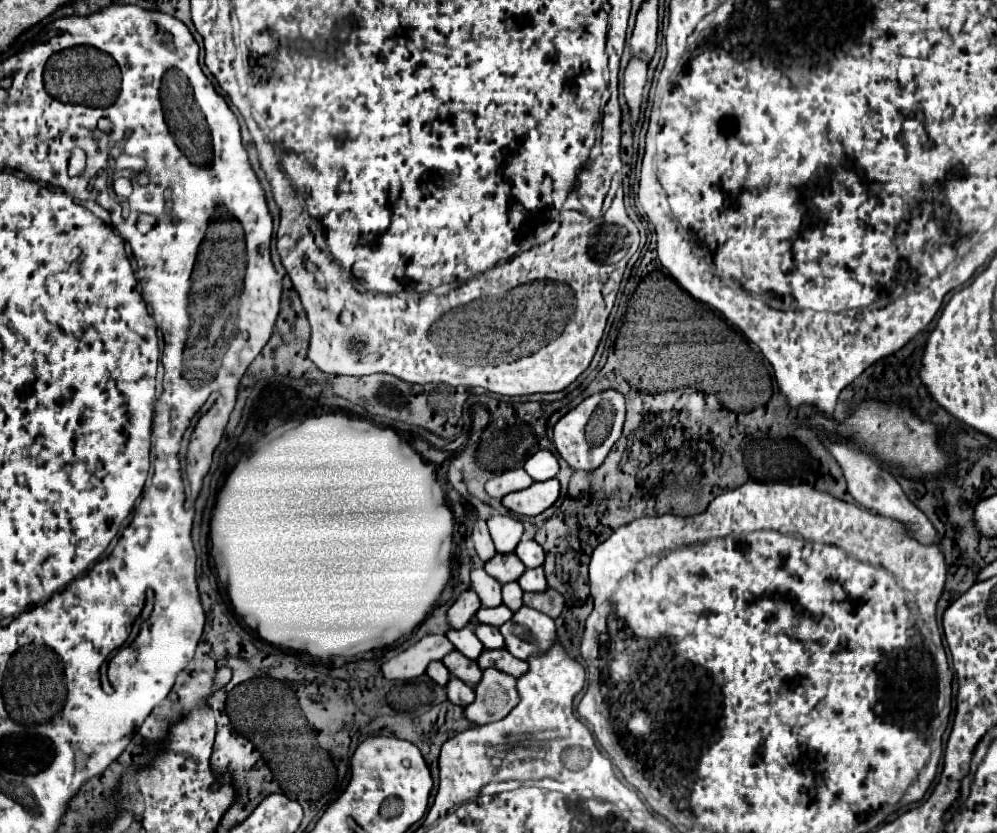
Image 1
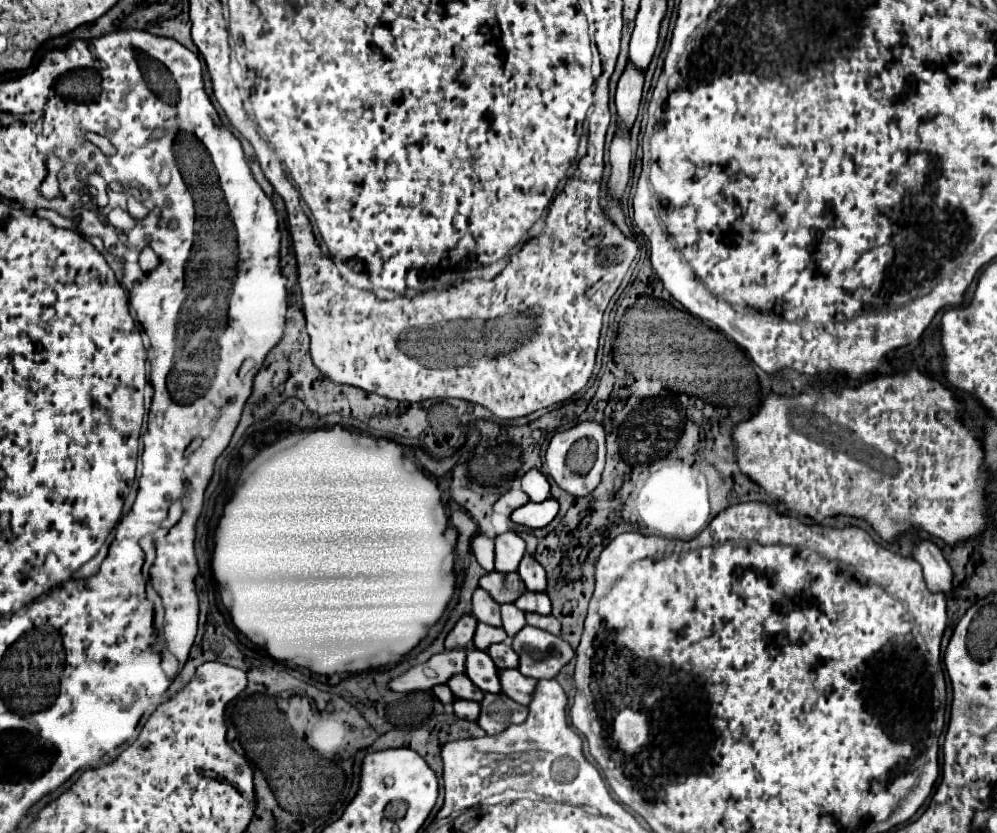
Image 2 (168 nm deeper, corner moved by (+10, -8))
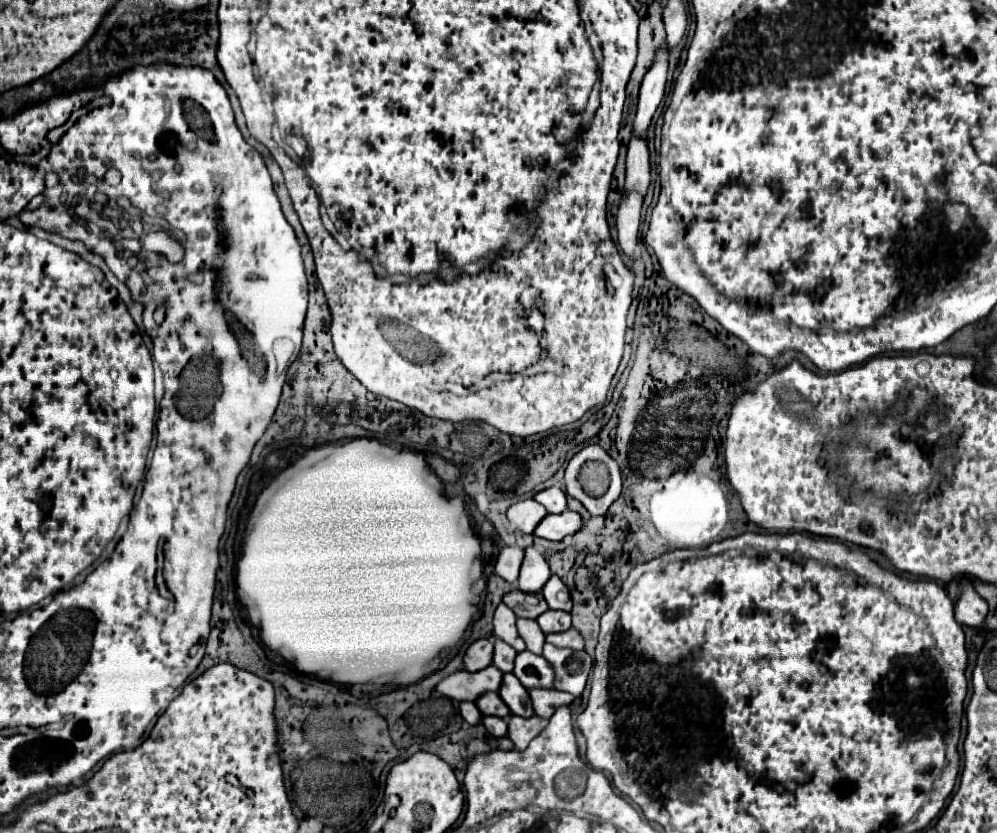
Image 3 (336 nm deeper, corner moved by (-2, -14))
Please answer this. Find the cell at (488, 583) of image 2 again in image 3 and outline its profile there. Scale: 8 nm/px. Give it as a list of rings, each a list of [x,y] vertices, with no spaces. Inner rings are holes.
[[[521,590],[507,592],[503,596],[503,602],[515,612],[515,616],[531,618],[531,620],[537,618],[539,614],[543,614],[549,608],[543,594],[525,594]]]

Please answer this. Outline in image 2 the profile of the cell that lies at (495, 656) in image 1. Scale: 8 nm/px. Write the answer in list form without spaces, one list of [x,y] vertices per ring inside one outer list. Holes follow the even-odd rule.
[[[509,670],[509,672],[501,672],[501,684],[503,690],[509,698],[513,698],[515,702],[527,706],[535,688],[537,688],[537,680],[523,676],[519,670]]]

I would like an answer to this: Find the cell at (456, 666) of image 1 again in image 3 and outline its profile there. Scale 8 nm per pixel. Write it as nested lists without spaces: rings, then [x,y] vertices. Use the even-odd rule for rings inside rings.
[[[493,692],[493,694],[481,694],[481,698],[477,698],[477,708],[485,716],[499,716],[499,718],[509,716],[509,712],[511,712],[507,708],[507,704],[499,698],[497,692]]]

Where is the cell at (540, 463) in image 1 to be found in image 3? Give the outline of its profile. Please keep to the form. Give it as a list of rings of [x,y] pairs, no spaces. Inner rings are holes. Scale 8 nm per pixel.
[[[551,486],[551,488],[545,488],[545,490],[537,492],[535,500],[539,504],[543,504],[549,514],[561,514],[563,510],[567,510],[567,496],[557,486]]]

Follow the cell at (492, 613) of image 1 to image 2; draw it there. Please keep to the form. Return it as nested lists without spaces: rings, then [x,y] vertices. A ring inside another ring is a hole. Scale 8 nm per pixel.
[[[477,624],[477,636],[473,638],[473,644],[477,650],[483,650],[487,652],[487,648],[491,644],[497,644],[497,642],[505,642],[507,636],[505,636],[505,630],[503,628],[489,628],[487,624]]]

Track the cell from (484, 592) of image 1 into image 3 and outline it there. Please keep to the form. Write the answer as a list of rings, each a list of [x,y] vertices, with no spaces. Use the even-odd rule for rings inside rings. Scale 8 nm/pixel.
[[[503,602],[497,606],[495,616],[493,616],[493,634],[501,640],[505,640],[509,646],[513,646],[517,652],[525,650],[525,642],[521,640],[521,636],[517,634],[517,626],[515,626],[517,616],[513,614],[513,610],[509,610]]]

